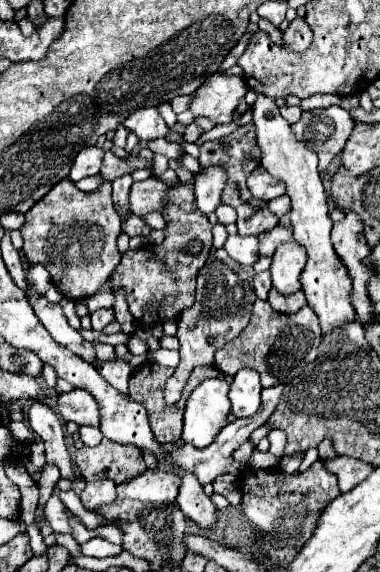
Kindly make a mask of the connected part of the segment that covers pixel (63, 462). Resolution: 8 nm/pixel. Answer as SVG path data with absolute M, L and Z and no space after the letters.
M33 403L29 413L27 413L27 419L29 419L29 427L45 443L45 465L59 467L61 477L71 481L71 489L77 495L81 495L85 481L79 479L79 475L73 471L73 461L71 461L71 455L67 451L65 433L63 433L63 427L61 427L57 413L43 403Z

